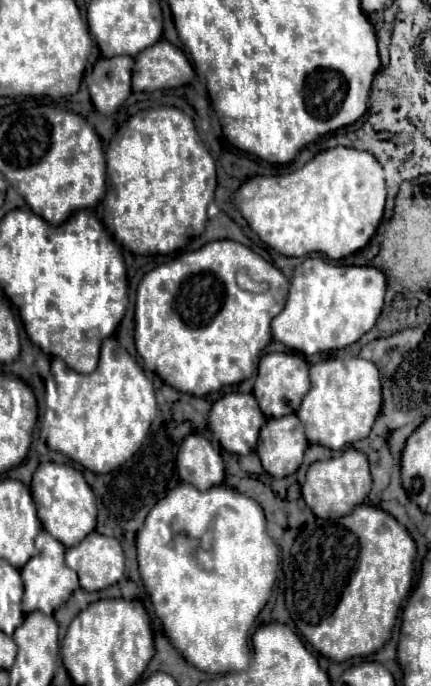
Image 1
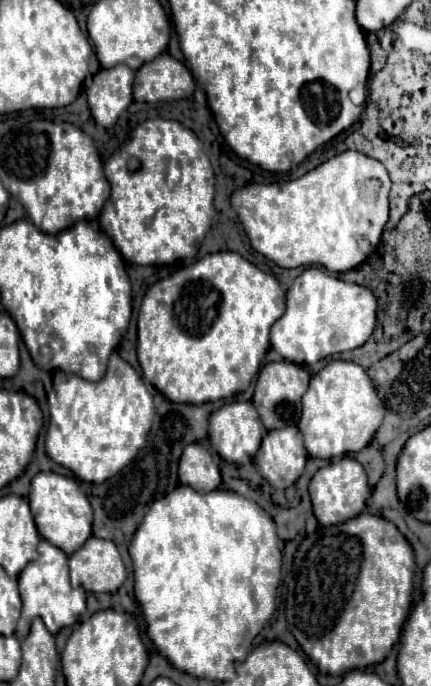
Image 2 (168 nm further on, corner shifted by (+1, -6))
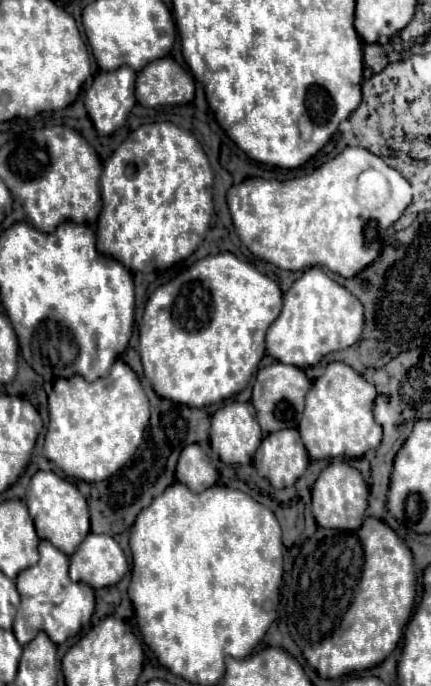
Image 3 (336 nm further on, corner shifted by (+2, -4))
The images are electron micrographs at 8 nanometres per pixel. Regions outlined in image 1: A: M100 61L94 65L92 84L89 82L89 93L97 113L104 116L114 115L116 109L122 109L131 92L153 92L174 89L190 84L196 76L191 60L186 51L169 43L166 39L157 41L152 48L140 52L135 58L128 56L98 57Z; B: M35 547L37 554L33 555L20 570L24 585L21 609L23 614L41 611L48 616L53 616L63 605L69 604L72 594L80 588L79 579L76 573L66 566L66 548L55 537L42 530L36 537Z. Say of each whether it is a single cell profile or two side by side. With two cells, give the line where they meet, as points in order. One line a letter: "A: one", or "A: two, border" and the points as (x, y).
A: two, border (135, 58), (130, 77), (131, 91)
B: one

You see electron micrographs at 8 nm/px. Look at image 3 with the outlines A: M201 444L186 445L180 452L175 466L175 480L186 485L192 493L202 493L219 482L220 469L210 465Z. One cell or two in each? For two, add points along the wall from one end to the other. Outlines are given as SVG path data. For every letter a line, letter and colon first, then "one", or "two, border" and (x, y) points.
A: one

